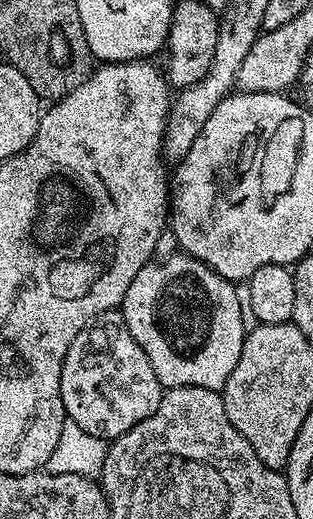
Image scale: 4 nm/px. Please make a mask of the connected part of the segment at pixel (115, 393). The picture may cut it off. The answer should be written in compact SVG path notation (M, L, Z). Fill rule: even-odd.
M121 311L100 314L68 346L60 374L60 398L64 398L69 423L88 430L88 434L96 434L96 438L112 442L144 422L160 406L163 391L148 354L132 338Z

